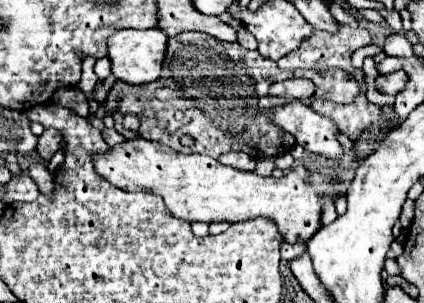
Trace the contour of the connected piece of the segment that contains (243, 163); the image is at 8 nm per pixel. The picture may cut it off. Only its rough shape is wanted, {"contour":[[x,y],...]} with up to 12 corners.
{"contour":[[246,153],[222,155],[218,161],[222,165],[254,171],[256,161]]}

